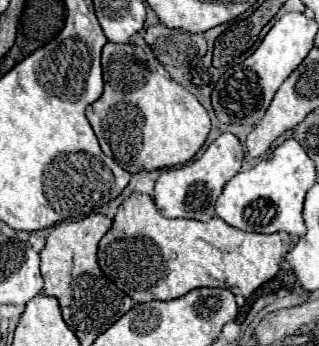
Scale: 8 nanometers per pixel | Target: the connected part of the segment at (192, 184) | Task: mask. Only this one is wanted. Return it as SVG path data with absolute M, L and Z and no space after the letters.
M222 133L198 161L164 169L154 187L154 203L164 217L186 217L208 221L214 217L214 203L222 193L224 185L240 171L244 161L244 149L232 133Z

